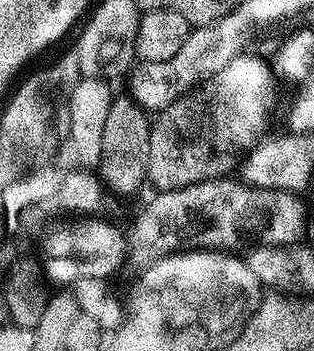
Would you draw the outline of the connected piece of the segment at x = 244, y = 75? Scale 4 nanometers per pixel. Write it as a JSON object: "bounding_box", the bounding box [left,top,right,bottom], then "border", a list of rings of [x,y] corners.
{"bounding_box":[145,54,277,192],"border":[[[238,54],[231,62],[202,79],[192,90],[164,105],[149,125],[149,146],[145,153],[145,175],[161,192],[177,192],[201,184],[212,176],[225,176],[239,161],[266,139],[265,131],[277,108],[277,86],[268,66],[257,56]]]}

